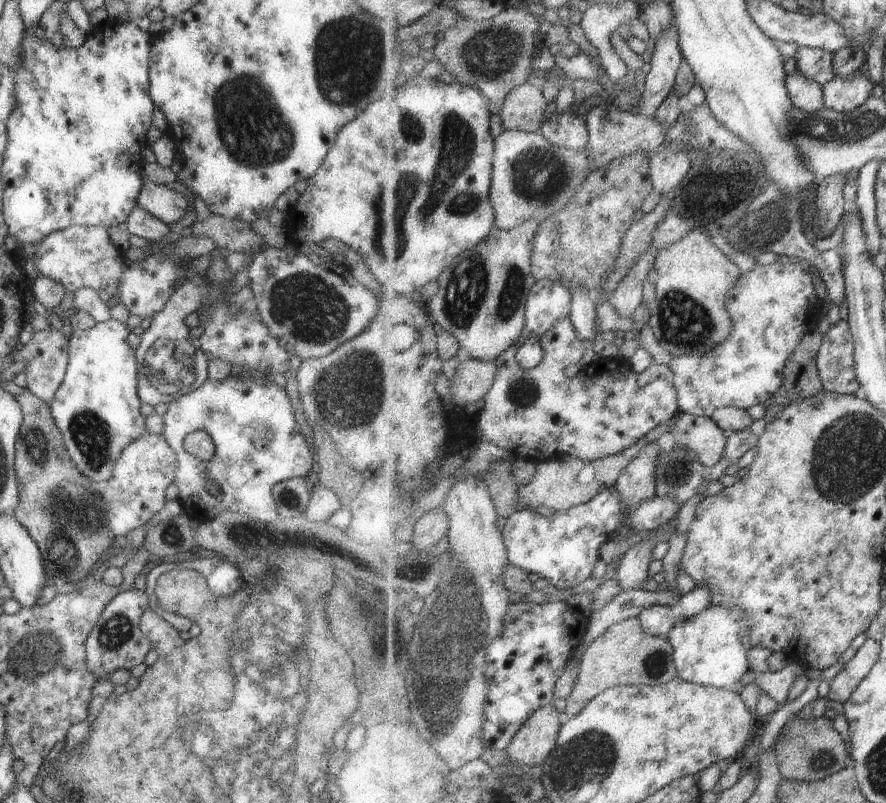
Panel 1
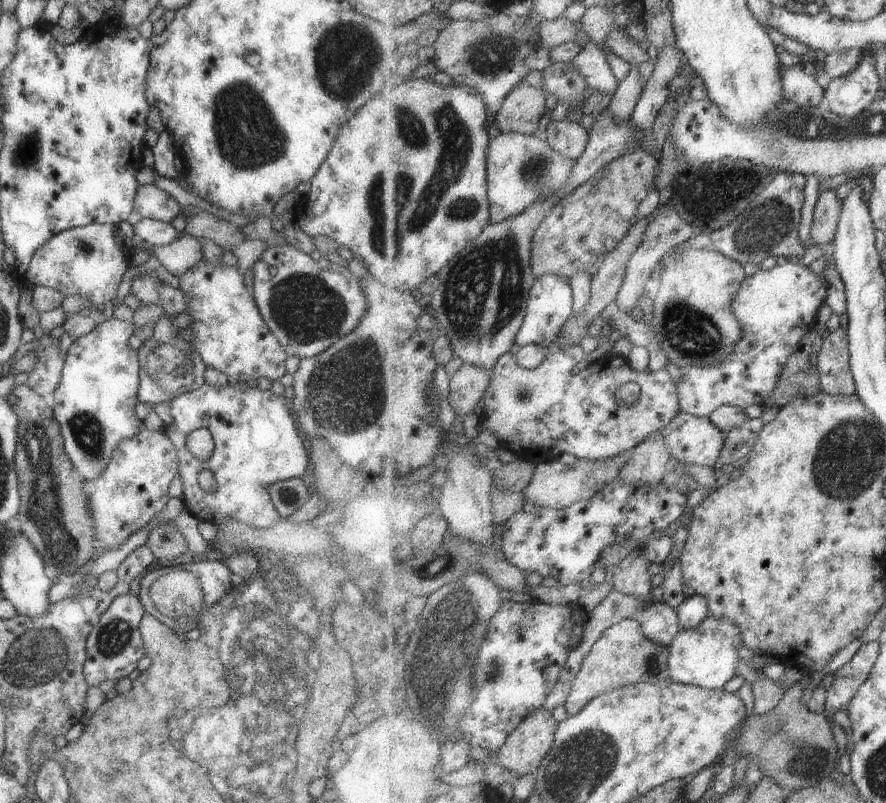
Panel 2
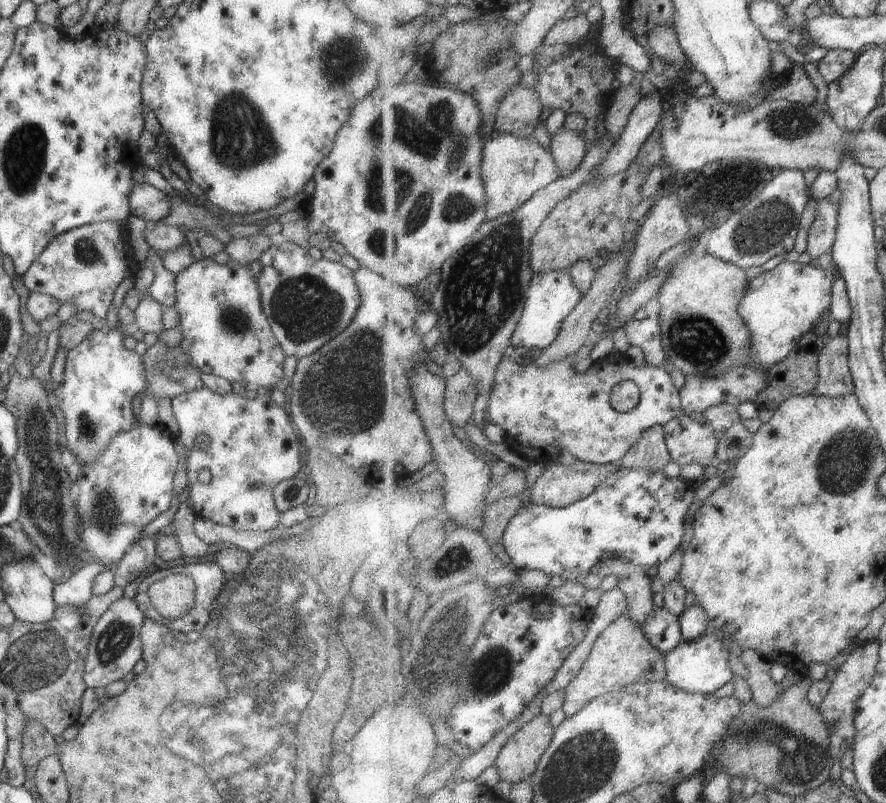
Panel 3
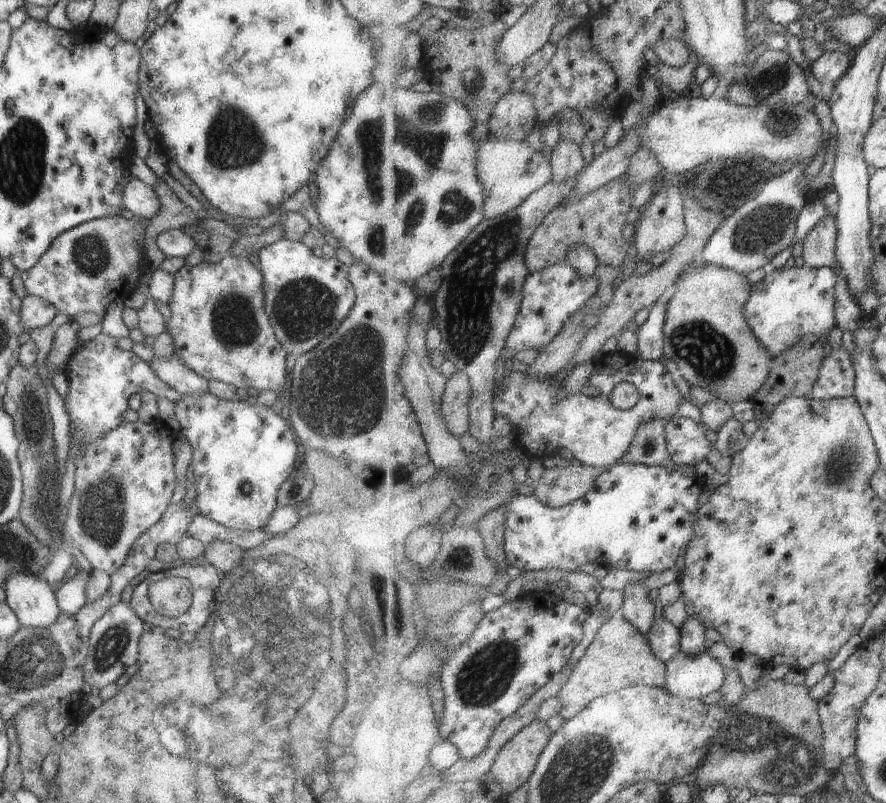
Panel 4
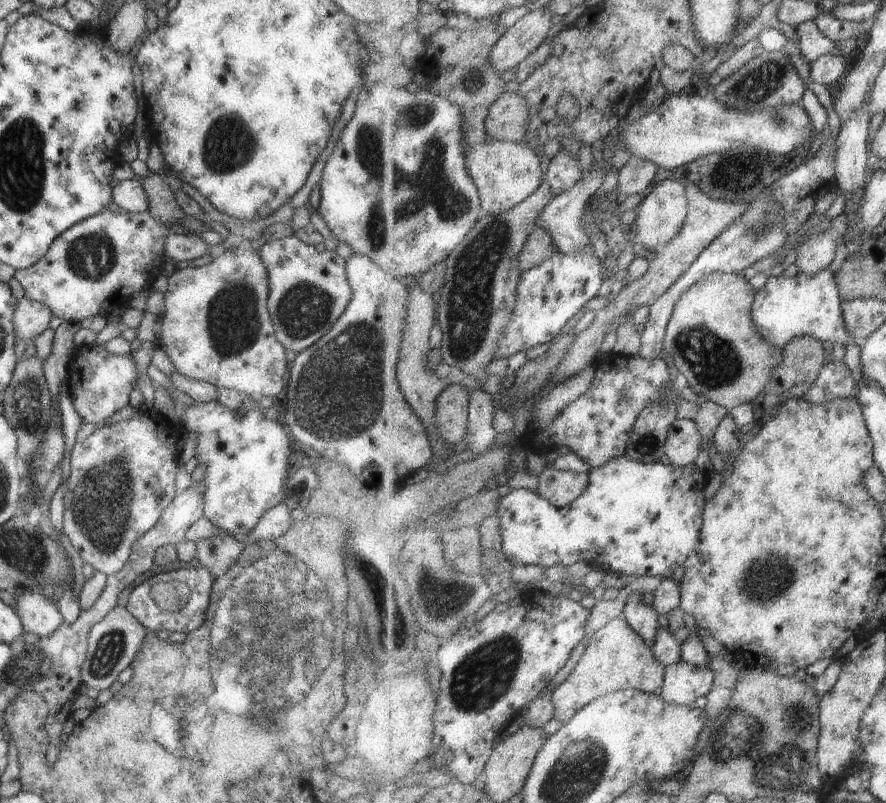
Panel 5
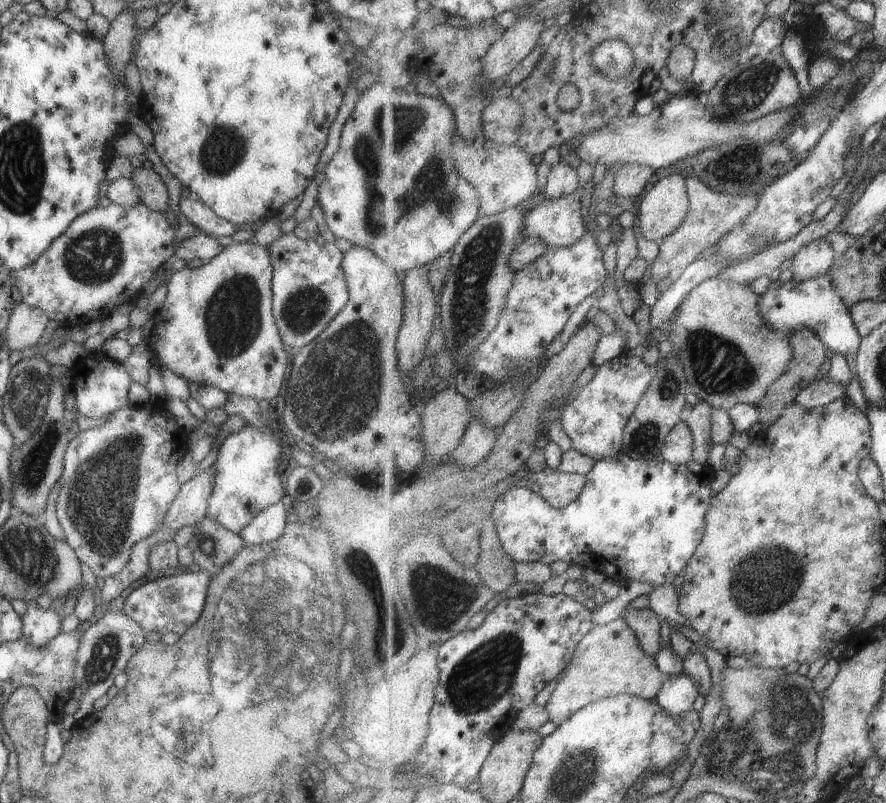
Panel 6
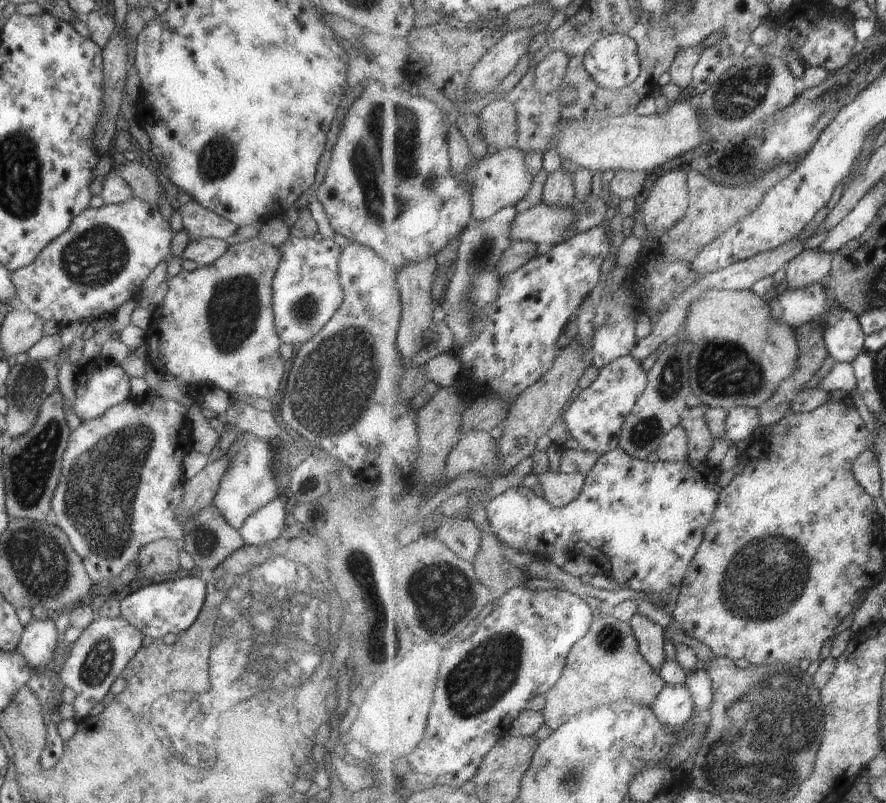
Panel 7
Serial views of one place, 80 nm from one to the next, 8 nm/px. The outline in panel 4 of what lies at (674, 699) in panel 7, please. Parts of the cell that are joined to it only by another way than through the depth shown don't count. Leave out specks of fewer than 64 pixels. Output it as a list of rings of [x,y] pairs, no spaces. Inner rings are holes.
[[[709,643],[707,644],[707,649],[701,651],[700,653],[695,653],[690,655],[685,651],[681,650],[677,656],[674,656],[671,660],[666,662],[666,677],[667,684],[665,689],[667,689],[673,696],[678,696],[680,699],[699,699],[715,690],[719,690],[721,686],[725,684],[726,681],[726,667],[724,667],[717,657],[713,656],[712,650],[709,649]]]

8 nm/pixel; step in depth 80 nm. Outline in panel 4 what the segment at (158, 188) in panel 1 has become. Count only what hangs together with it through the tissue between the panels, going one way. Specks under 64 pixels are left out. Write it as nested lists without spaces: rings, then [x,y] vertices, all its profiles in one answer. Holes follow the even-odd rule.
[[[128,177],[122,186],[122,208],[135,217],[150,219],[159,210],[160,202],[156,192],[144,182]]]

